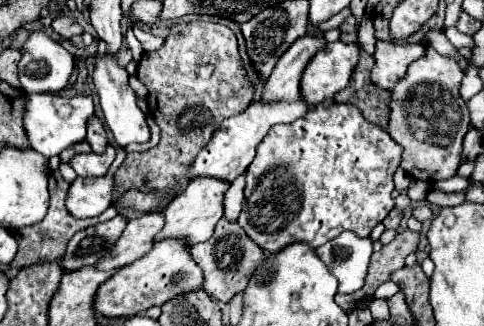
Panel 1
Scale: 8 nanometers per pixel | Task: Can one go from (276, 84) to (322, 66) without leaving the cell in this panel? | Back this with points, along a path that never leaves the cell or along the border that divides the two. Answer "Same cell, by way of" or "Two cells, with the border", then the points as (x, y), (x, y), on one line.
Two cells, with the border (302, 97), (302, 74), (305, 74), (309, 63), (313, 61), (317, 53), (321, 53), (325, 49), (327, 43)

